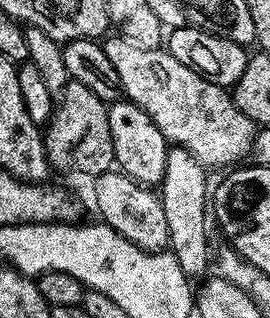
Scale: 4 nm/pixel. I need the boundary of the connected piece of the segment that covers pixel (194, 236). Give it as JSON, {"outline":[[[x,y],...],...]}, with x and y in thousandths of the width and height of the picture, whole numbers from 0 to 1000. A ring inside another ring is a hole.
{"outline":[[[644,456],[622,459],[611,557],[596,579],[619,758],[633,802],[656,808],[656,833],[670,833],[670,858],[685,858],[711,884],[748,881],[770,862],[767,840],[774,852],[774,818],[789,802],[789,764],[767,755],[767,689],[774,701],[767,550],[774,550],[770,528],[756,525],[744,506],[730,506],[715,481]]]}

